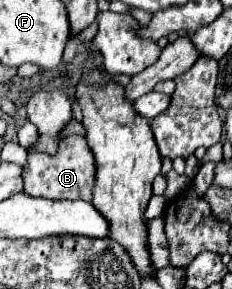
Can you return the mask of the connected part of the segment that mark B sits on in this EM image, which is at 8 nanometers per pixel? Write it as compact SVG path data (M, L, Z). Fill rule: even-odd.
M81 135L65 137L59 143L59 153L55 157L49 157L45 153L29 151L29 167L23 169L25 193L29 193L33 197L45 197L45 199L83 199L83 201L91 201L93 179L95 179L93 155L87 147L85 137L81 137Z

